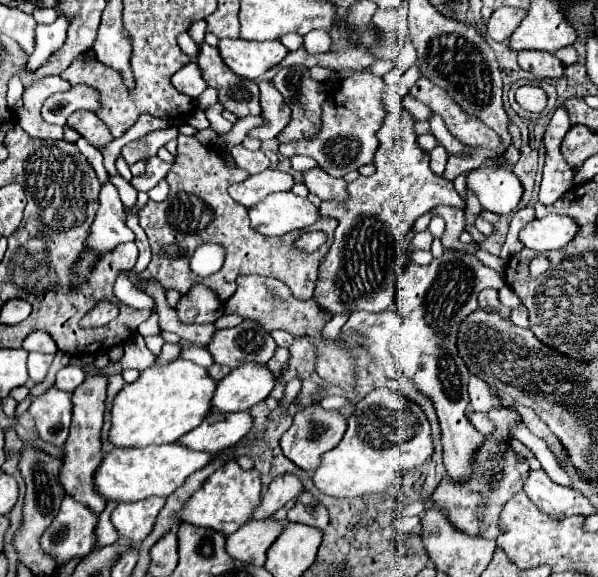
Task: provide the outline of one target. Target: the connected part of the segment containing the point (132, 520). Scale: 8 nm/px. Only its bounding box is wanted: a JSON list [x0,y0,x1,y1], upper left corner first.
[111,499,165,545]

